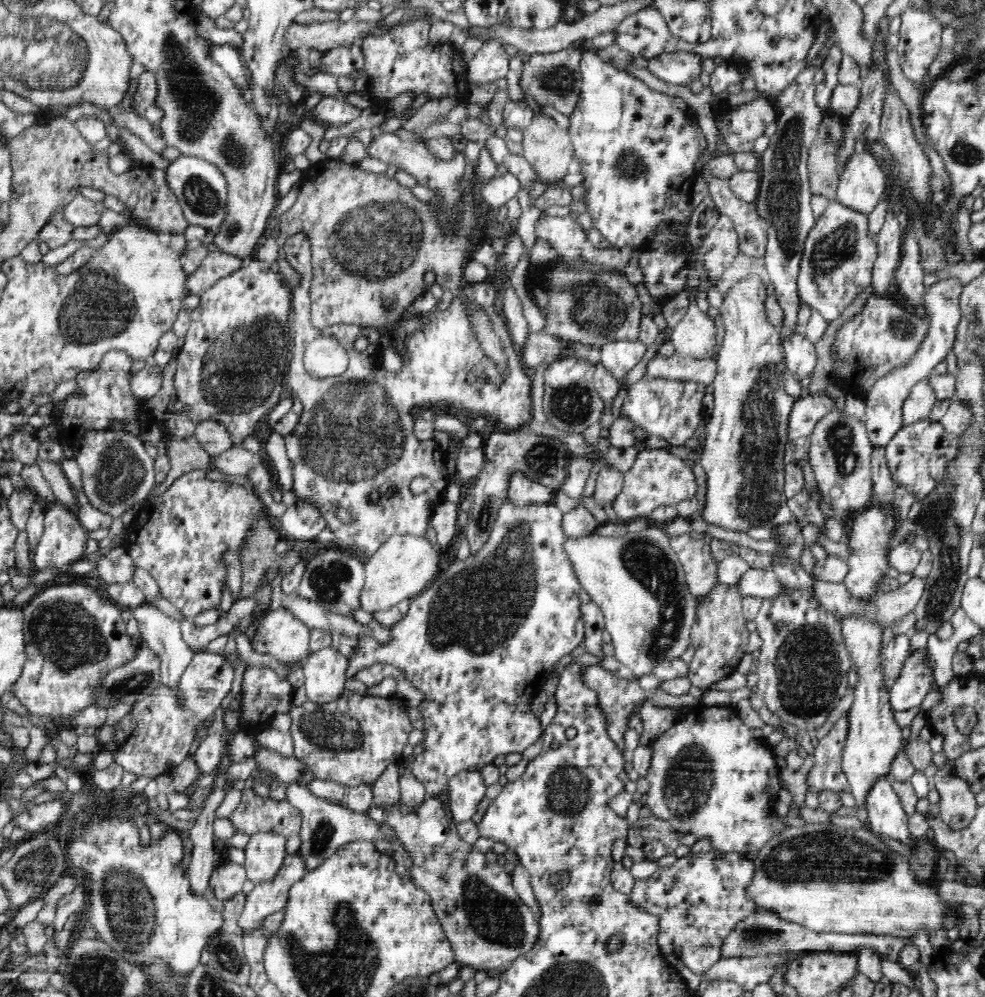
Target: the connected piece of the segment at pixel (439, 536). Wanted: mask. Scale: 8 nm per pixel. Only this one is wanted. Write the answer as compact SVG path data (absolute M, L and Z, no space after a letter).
M445 498L434 508L431 524L436 532L436 542L443 551L461 533L456 526L458 510L459 504L452 503Z

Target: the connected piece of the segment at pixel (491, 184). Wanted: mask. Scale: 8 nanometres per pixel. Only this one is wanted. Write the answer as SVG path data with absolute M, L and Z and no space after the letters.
M499 171L496 175L484 181L481 195L490 208L499 210L512 198L516 197L520 189L518 179L508 171Z

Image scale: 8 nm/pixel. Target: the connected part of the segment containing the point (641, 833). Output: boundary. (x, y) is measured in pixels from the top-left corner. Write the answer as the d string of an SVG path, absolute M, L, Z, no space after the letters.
M643 797L640 805L638 820L629 826L627 844L644 850L646 860L658 861L662 856L674 853L678 848L681 844L680 833L674 831L669 822L656 817L644 805Z

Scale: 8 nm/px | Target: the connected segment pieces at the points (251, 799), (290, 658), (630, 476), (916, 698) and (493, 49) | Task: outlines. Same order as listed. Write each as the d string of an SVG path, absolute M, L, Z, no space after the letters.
M246 794L229 816L236 833L252 835L272 832L287 838L287 849L295 850L302 828L301 812L287 799L274 801L269 796Z
M279 607L277 610L268 612L262 618L258 630L251 638L251 647L254 652L259 652L259 654L270 654L270 656L276 657L284 665L296 666L306 660L311 653L309 649L310 632L311 629L306 624L295 618L285 608Z
M644 449L635 456L630 470L625 472L621 493L615 498L614 509L620 520L626 522L636 519L648 519L658 506L677 507L682 500L694 497L696 481L692 469L684 463L678 454L666 449Z
M927 646L912 654L908 652L896 683L890 688L890 704L894 712L904 712L920 706L931 691L935 679L929 658Z
M498 41L484 42L478 57L465 63L467 81L476 84L494 83L505 78L510 57Z

